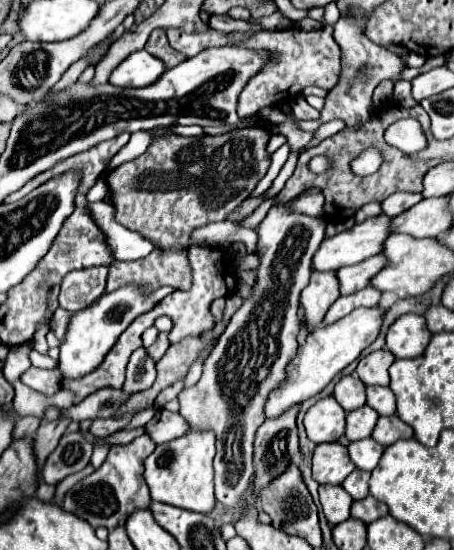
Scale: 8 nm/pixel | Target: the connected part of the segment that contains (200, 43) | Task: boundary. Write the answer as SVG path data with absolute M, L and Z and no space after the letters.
M171 28L171 30L167 30L167 38L169 38L169 44L171 44L175 50L183 52L183 54L189 56L189 58L195 56L195 54L199 54L199 52L205 50L205 48L231 44L231 42L225 40L225 36L223 36L221 32L215 32L215 30L211 30L211 28L209 28L205 34L185 34L185 32L181 32L181 30Z

